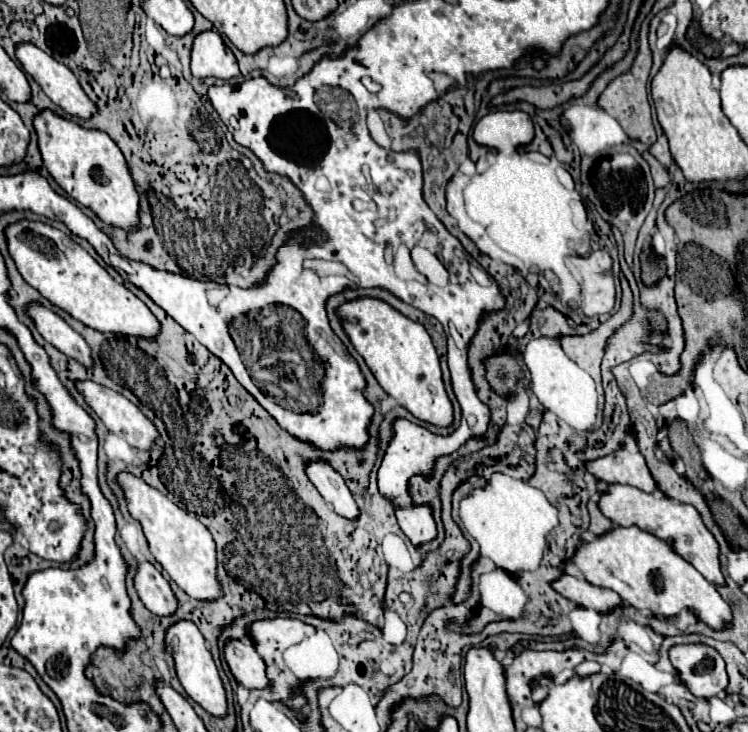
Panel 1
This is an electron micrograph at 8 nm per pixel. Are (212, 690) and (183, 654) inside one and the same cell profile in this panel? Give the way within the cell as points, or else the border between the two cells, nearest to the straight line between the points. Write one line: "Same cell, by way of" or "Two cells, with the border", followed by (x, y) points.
Same cell, by way of (195, 674)

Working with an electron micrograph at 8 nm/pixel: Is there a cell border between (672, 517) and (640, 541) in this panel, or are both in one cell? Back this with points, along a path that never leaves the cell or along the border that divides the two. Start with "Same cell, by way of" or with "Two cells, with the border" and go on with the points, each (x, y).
Two cells, with the border (616, 525), (624, 527), (638, 526), (641, 530), (654, 534), (657, 538), (673, 541), (675, 552), (696, 568)

